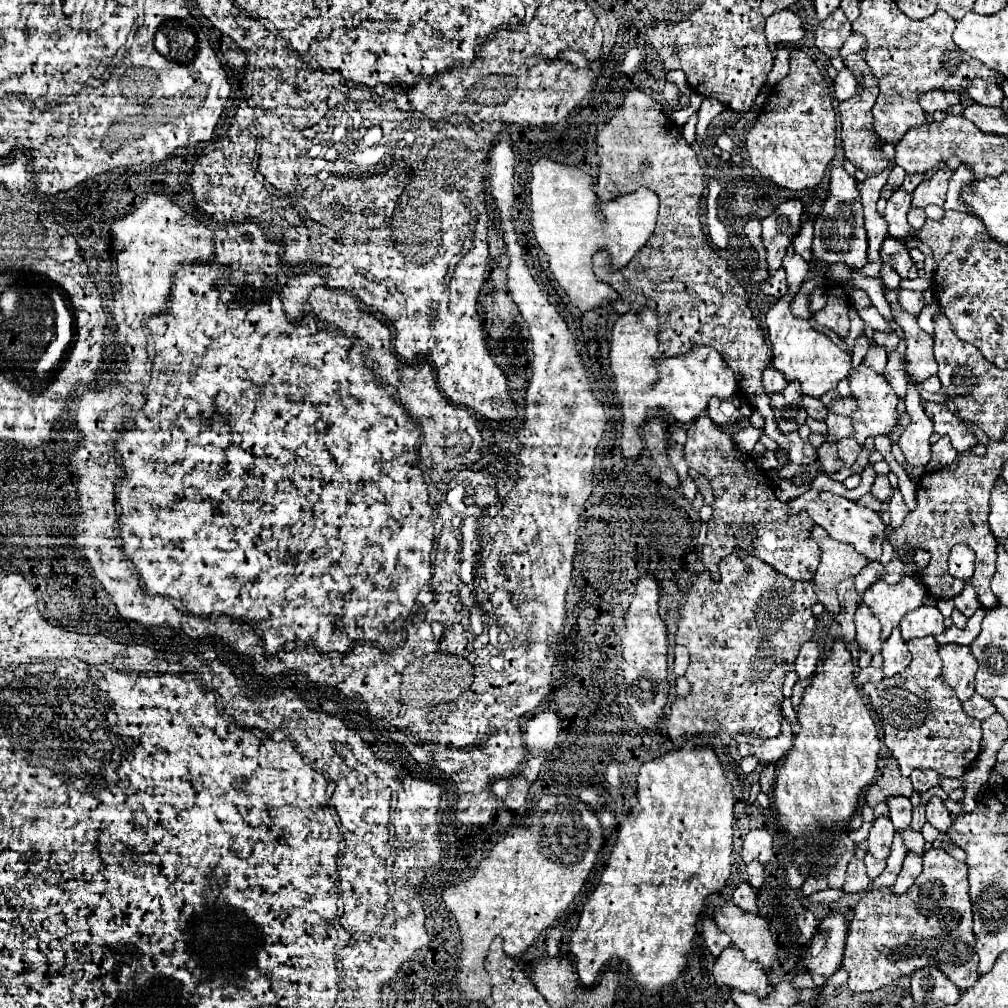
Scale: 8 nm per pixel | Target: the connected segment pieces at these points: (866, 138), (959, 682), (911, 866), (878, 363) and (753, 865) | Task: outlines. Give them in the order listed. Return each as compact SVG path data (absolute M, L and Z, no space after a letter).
M850 54L844 58L844 66L848 66L848 70L860 74L864 80L862 84L858 86L858 92L850 98L850 100L844 100L840 102L838 110L840 110L840 122L842 122L842 132L840 132L840 138L842 138L842 148L844 148L844 156L858 168L862 170L866 176L868 174L874 174L876 170L884 170L890 160L884 158L884 154L880 154L880 150L876 150L876 138L878 134L874 132L874 118L872 118L872 106L878 98L878 86L876 86L876 80L872 78L872 72L868 70L868 64L864 62L864 58L860 58L860 54Z
M946 644L938 648L938 654L944 662L944 680L954 688L958 698L964 702L974 694L974 676L978 662L972 656L968 646Z
M908 852L904 858L904 866L898 874L898 880L894 884L894 894L904 894L916 880L916 876L922 872L922 858L914 852Z
M872 344L872 346L868 348L868 352L866 352L864 364L868 364L874 372L882 374L882 370L884 370L884 366L886 366L886 358L888 358L886 348L884 348L884 346L878 346L878 344Z
M750 862L746 866L746 870L748 870L748 882L750 882L750 886L758 890L762 886L762 880L764 880L764 866L760 862Z

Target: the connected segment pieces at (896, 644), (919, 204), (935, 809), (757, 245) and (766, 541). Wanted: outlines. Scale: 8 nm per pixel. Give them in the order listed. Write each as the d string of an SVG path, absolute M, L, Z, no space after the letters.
M894 628L890 638L882 644L882 656L884 656L884 676L894 676L896 672L904 670L910 662L910 652L906 642L900 636L900 628Z
M940 168L936 170L928 180L924 180L916 190L914 190L914 198L912 198L912 206L916 208L926 208L928 204L934 206L942 206L946 202L946 188L950 182L954 170L950 168Z
M932 798L932 800L926 804L926 818L928 818L928 822L930 822L932 826L936 826L936 828L942 830L942 832L946 832L948 826L950 826L950 822L952 822L952 818L950 818L950 814L948 814L948 810L944 808L944 802L942 802L940 798Z
M748 220L746 226L744 226L744 236L748 238L750 246L758 252L758 256L766 256L766 248L764 248L764 242L762 242L762 226L760 226L760 220Z
M708 416L698 418L688 430L686 462L690 468L694 468L702 476L706 476L714 488L714 506L712 506L712 516L708 520L708 536L704 542L704 552L702 552L704 566L710 570L712 578L720 576L718 574L718 562L722 558L726 558L728 554L736 554L738 558L758 556L760 560L768 562L780 574L784 574L792 580L812 580L814 578L816 566L820 562L820 548L808 536L808 532L814 528L812 518L808 518L808 514L802 514L802 512L796 516L790 516L788 514L788 502L780 502L774 496L774 484L766 476L766 472L756 468L756 462L750 454L736 450L732 438L726 432L718 430Z

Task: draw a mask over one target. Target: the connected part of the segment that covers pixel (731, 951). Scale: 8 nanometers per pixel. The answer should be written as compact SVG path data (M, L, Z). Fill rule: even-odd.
M734 946L722 950L714 964L714 978L720 986L760 994L760 998L768 994L768 974L764 966L760 966L760 962L748 962Z

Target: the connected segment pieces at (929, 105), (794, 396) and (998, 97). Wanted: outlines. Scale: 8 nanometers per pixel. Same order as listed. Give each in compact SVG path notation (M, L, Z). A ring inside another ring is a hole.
M930 90L920 96L920 106L926 114L934 114L936 110L948 110L950 106L960 102L960 92L948 90Z
M788 382L788 386L784 390L770 396L770 406L774 408L774 416L776 416L776 422L778 422L778 428L782 434L798 430L806 422L806 412L804 412L804 406L800 406L800 402L802 402L800 382Z
M972 80L968 86L968 96L976 102L976 104L984 104L984 106L1000 106L1004 100L1004 92L1000 86L996 84L988 84L984 80Z

